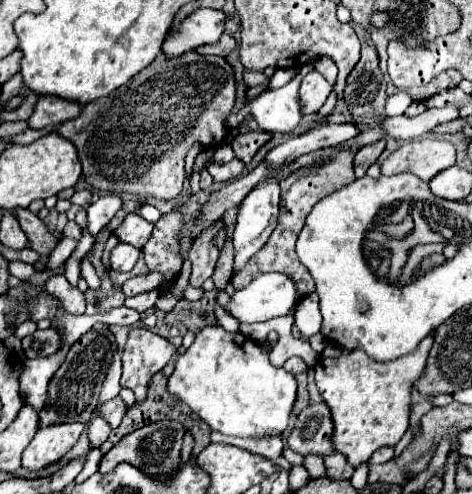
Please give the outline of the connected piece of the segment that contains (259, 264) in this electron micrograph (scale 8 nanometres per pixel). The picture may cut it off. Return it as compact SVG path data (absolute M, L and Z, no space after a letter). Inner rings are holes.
M342 148L338 154L334 154L334 158L330 160L316 160L310 168L300 168L296 172L292 172L286 180L280 182L282 188L282 196L280 196L280 218L278 218L278 226L272 232L270 240L264 244L264 248L254 254L254 258L250 258L250 264L246 264L242 270L234 272L230 282L238 288L248 286L258 274L262 272L282 272L286 276L290 276L296 282L296 290L298 290L298 300L302 300L304 296L308 296L310 292L314 292L314 280L310 278L308 270L300 264L296 250L294 250L294 242L300 234L300 230L304 228L306 216L310 214L310 210L328 194L348 186L350 182L354 182L354 152L350 152L350 148Z

